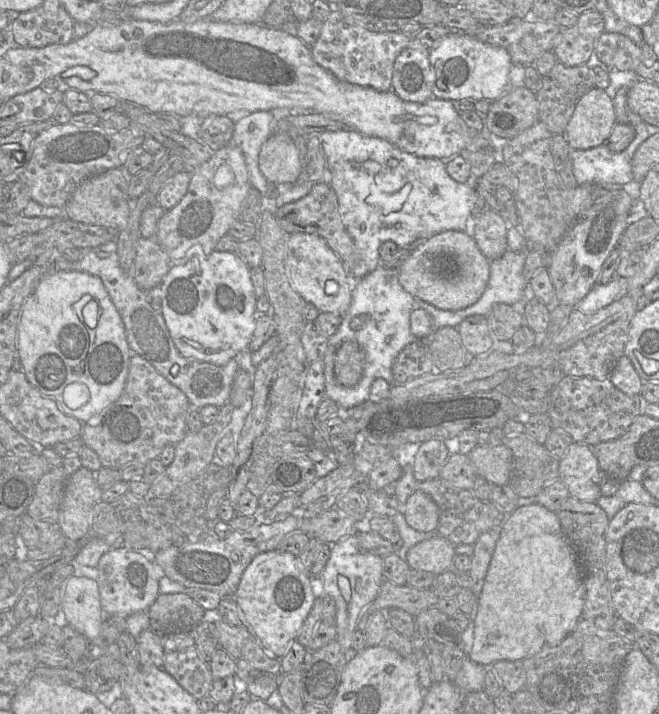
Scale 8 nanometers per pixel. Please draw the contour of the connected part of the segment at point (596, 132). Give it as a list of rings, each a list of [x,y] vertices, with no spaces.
[[[592,87],[578,101],[565,137],[571,150],[588,150],[606,144],[615,124],[612,100],[605,90]]]

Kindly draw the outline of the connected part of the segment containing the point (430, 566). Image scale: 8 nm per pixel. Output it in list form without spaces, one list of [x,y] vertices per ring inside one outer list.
[[[440,535],[423,540],[409,549],[405,560],[413,570],[428,571],[436,576],[454,570],[456,545]]]

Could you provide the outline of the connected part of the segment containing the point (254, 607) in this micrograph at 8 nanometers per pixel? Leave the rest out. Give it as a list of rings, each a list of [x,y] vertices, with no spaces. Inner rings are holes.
[[[277,550],[257,555],[240,579],[234,594],[237,605],[262,646],[278,659],[296,640],[315,602],[312,580],[298,556]]]

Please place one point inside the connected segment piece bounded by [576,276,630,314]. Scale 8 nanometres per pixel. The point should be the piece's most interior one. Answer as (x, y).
(601, 296)

